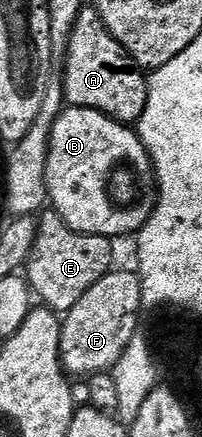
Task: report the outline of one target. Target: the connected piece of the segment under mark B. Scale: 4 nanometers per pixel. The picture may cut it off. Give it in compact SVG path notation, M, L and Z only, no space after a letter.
M70 106L63 109L51 130L49 150L47 152L46 184L49 190L49 201L54 204L57 217L66 225L81 234L99 234L116 240L120 234L133 235L145 225L147 211L139 208L119 208L110 198L109 182L114 170L127 162L146 162L146 147L143 146L138 134L129 125L115 122L99 110L86 110L82 106Z

